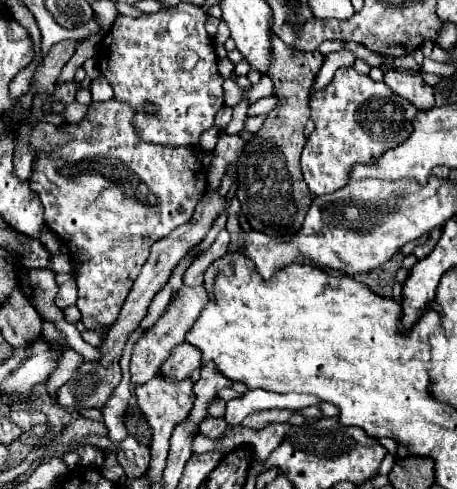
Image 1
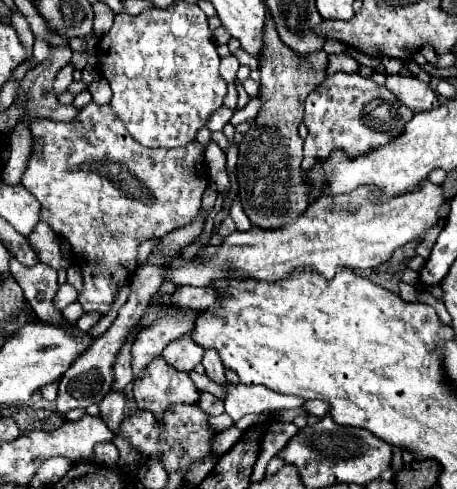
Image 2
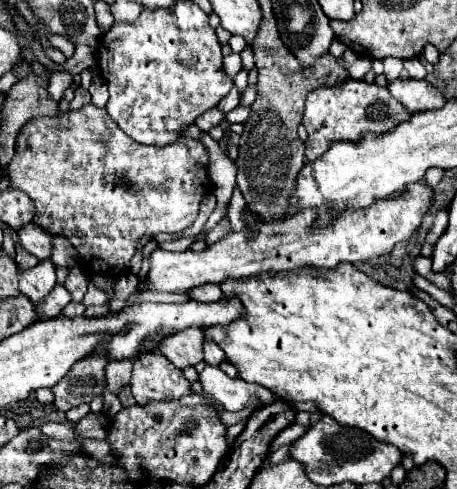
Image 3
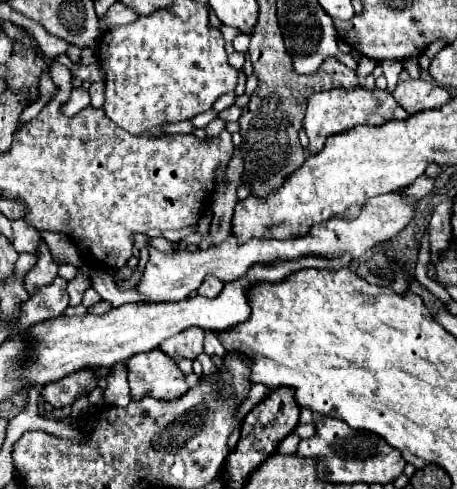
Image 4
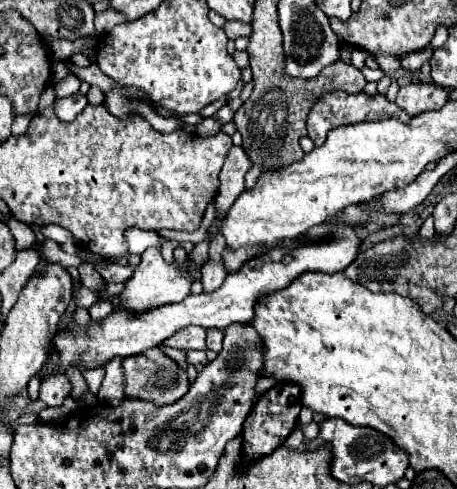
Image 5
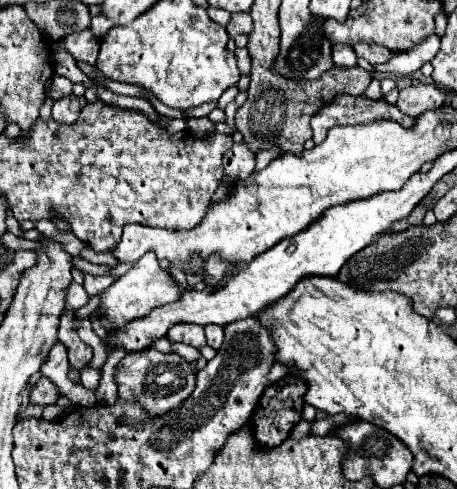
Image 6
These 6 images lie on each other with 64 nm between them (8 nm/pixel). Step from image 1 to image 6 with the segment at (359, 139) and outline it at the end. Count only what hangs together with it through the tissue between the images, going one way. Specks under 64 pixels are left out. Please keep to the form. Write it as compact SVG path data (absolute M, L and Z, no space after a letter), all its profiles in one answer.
M338 94L332 104L324 106L312 118L314 142L320 144L326 138L326 132L334 126L340 126L340 124L356 126L356 124L376 122L376 120L398 120L404 128L410 128L416 122L416 118L402 114L396 105L388 104L384 98L370 100L366 96Z

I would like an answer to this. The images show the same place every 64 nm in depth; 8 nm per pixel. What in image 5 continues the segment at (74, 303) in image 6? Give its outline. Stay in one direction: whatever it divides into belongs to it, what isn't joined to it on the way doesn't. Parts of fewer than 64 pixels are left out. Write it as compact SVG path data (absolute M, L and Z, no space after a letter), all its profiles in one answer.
M80 286L79 288L80 290L78 292L75 291L74 294L72 294L76 306L78 306L78 308L90 308L90 306L98 300L98 294L84 286Z

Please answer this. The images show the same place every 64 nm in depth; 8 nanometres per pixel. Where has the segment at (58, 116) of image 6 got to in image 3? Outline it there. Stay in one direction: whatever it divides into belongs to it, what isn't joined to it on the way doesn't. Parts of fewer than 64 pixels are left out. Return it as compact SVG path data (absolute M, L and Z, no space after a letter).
M78 86L76 90L74 90L74 100L70 102L70 110L74 112L74 110L80 110L84 104L88 104L90 102L90 94L88 94L88 90L84 90L82 86Z

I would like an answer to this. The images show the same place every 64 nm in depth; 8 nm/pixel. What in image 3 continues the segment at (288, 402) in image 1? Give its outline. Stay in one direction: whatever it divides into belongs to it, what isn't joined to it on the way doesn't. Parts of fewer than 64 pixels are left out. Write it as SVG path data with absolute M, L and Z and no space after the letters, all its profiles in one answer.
M210 364L202 370L202 382L200 384L202 384L206 394L220 400L224 404L224 410L230 410L230 412L242 410L254 396L260 398L258 406L268 404L276 398L264 386L248 384L240 378L228 378L220 368L212 368Z

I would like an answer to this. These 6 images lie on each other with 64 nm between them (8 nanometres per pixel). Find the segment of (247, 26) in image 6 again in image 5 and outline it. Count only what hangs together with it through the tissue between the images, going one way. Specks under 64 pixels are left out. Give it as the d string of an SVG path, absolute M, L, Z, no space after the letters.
M228 20L226 24L224 24L224 32L226 32L226 36L230 38L230 40L236 40L236 38L240 38L240 36L250 36L250 24L240 24L238 20Z

